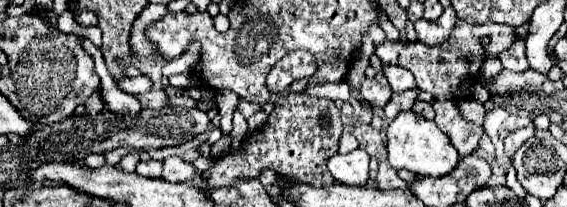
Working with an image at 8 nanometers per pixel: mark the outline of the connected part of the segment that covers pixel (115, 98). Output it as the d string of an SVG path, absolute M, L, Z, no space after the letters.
M86 37L80 39L80 43L86 47L86 51L94 57L94 63L96 63L96 73L100 77L100 83L102 83L102 95L104 95L104 101L106 101L106 107L112 109L114 113L118 115L140 115L140 101L134 97L134 95L128 95L124 93L122 89L118 89L112 81L110 81L110 73L104 65L104 57L102 57L102 51Z

